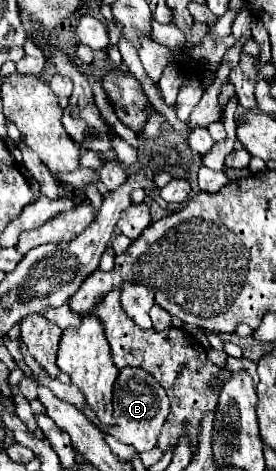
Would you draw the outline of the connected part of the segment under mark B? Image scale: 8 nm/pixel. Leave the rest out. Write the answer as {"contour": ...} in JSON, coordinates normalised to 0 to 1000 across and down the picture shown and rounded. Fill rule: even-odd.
{"contour":[[[453,777],[446,781],[446,820],[424,824],[409,837],[409,870],[417,870],[409,883],[424,900],[388,909],[388,921],[417,926],[446,943],[489,947],[496,960],[533,960],[562,951],[569,943],[583,904],[612,879],[612,845],[591,820],[547,794],[533,794],[533,786]]]}

